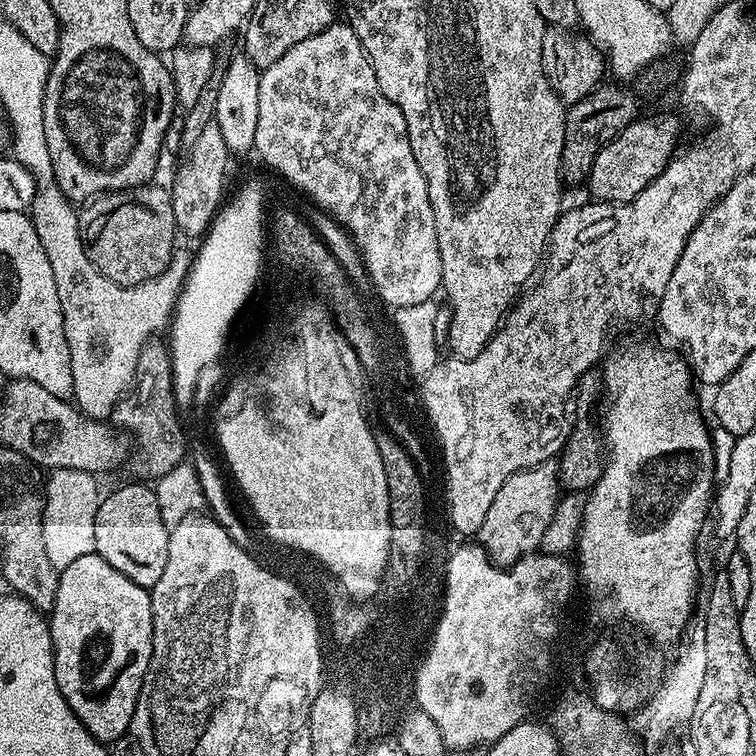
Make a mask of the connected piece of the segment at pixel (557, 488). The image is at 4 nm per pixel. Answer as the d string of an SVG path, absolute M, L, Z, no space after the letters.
M555 463L539 464L510 474L510 478L502 482L502 490L494 494L494 502L482 522L478 533L480 547L485 548L488 557L501 566L518 562L537 551L561 497L562 485Z

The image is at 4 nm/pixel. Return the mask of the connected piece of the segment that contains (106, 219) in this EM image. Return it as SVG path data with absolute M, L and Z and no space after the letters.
M149 182L139 188L126 188L123 192L105 192L85 203L79 209L80 236L84 240L84 249L90 262L108 280L120 284L123 288L137 288L150 278L158 278L168 268L173 267L172 251L178 239L174 218L174 206L167 187L155 188Z

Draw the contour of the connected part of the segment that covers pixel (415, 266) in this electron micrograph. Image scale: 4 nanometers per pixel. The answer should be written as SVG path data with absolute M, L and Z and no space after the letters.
M332 23L326 30L306 38L306 42L298 42L298 46L286 50L286 54L282 54L282 58L278 58L274 66L261 71L258 86L258 130L254 134L254 142L256 143L255 155L260 155L282 179L289 180L296 188L301 188L320 207L317 209L323 210L345 228L356 244L356 249L360 251L360 258L364 261L364 271L368 273L369 281L373 285L376 283L376 292L389 304L389 309L417 306L420 302L433 299L436 296L435 292L441 291L442 258L438 254L438 234L434 226L434 210L430 206L426 178L410 150L406 118L402 110L398 110L398 106L394 106L394 102L390 102L386 94L382 94L378 86L378 78L372 69L372 63L368 61L362 42L358 34L354 34L351 24Z

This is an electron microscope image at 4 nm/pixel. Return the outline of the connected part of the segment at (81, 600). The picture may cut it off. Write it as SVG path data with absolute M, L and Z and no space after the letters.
M95 552L70 562L60 572L58 598L50 613L52 630L52 653L54 654L54 678L62 698L74 710L74 714L90 730L90 734L101 744L111 746L129 735L134 718L140 688L148 673L152 657L152 594L151 591L126 578L110 562Z

